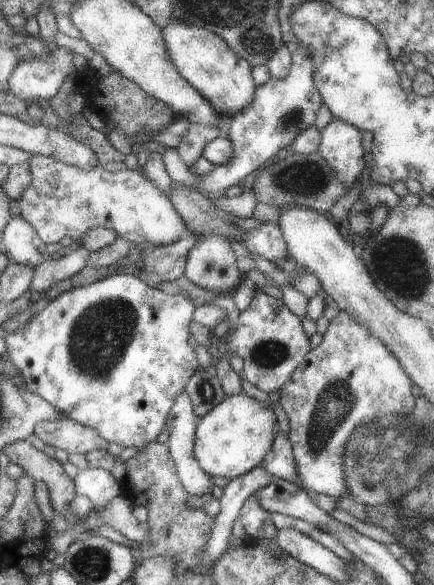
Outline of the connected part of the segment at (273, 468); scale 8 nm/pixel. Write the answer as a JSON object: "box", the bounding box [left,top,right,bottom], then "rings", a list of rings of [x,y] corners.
{"box":[262,428,300,486],"rings":[[[277,428],[277,436],[274,441],[274,448],[271,453],[263,460],[262,466],[268,470],[268,472],[276,478],[295,483],[300,486],[298,482],[298,466],[294,458],[294,446],[288,436],[280,433]]]}

